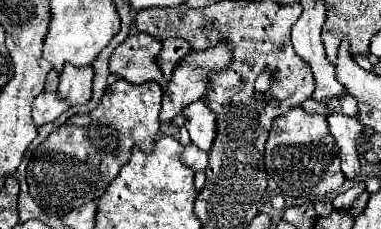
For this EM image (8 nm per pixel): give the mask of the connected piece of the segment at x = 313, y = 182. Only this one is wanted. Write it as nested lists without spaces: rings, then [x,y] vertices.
[[[300,107],[290,109],[274,121],[266,141],[264,159],[268,175],[286,197],[324,197],[328,193],[336,193],[344,183],[338,147],[330,135],[326,117],[306,113]]]

